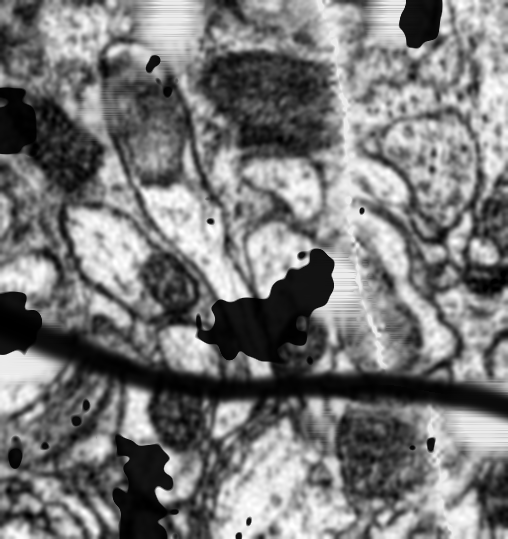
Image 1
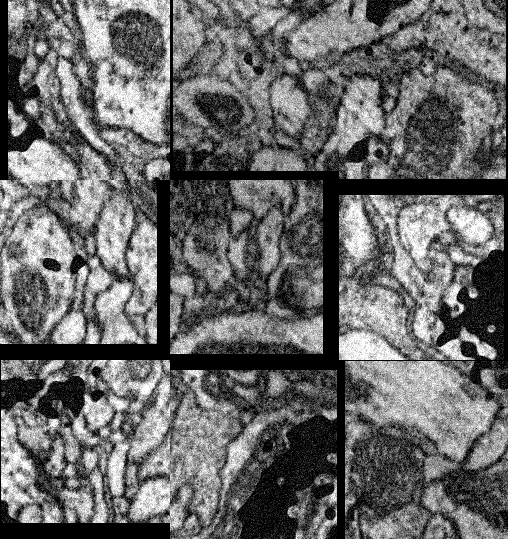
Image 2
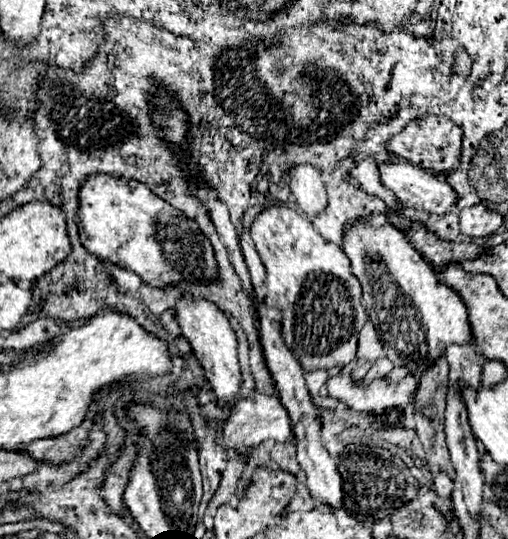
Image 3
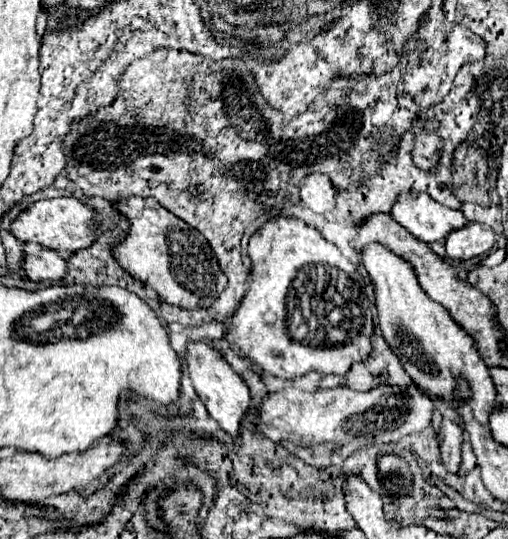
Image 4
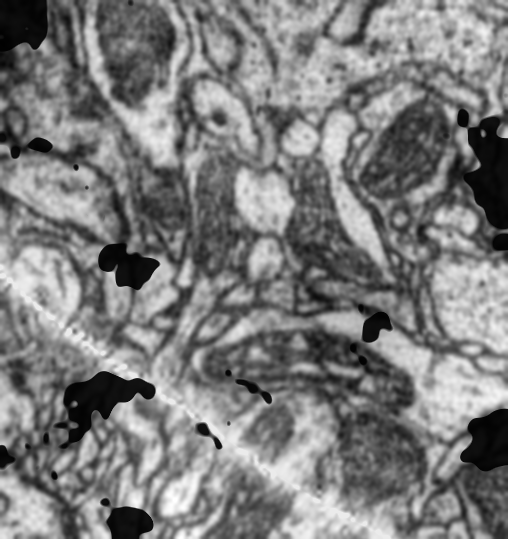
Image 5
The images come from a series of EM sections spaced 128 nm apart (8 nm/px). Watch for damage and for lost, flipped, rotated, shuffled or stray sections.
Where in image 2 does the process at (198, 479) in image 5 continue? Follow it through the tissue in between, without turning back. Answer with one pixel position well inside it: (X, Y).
(156, 495)

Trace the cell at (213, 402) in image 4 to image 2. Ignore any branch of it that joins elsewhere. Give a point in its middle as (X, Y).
(150, 257)

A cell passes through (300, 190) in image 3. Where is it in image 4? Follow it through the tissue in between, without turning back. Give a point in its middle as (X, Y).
(318, 191)

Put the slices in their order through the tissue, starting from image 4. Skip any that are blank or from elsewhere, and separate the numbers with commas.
4, 3, 1, 5, 2

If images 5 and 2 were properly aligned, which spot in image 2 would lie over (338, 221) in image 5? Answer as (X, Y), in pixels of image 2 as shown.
(352, 244)

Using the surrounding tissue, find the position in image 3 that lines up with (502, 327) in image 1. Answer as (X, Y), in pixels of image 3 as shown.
(495, 295)

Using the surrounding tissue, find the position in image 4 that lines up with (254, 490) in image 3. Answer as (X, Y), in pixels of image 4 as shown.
(272, 498)

